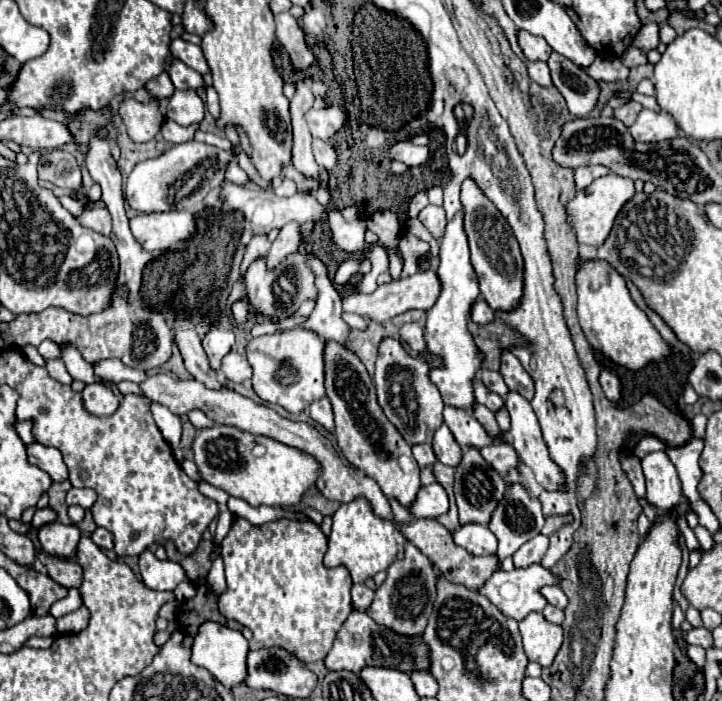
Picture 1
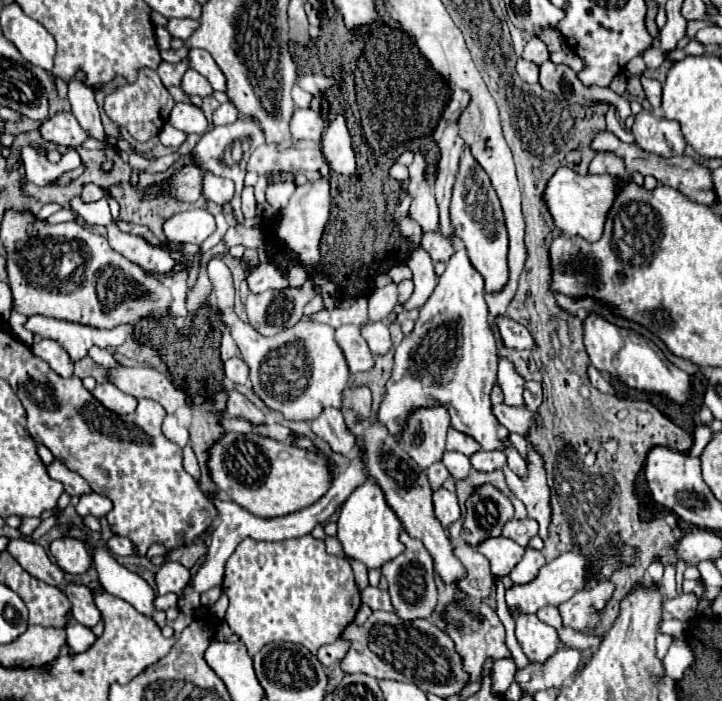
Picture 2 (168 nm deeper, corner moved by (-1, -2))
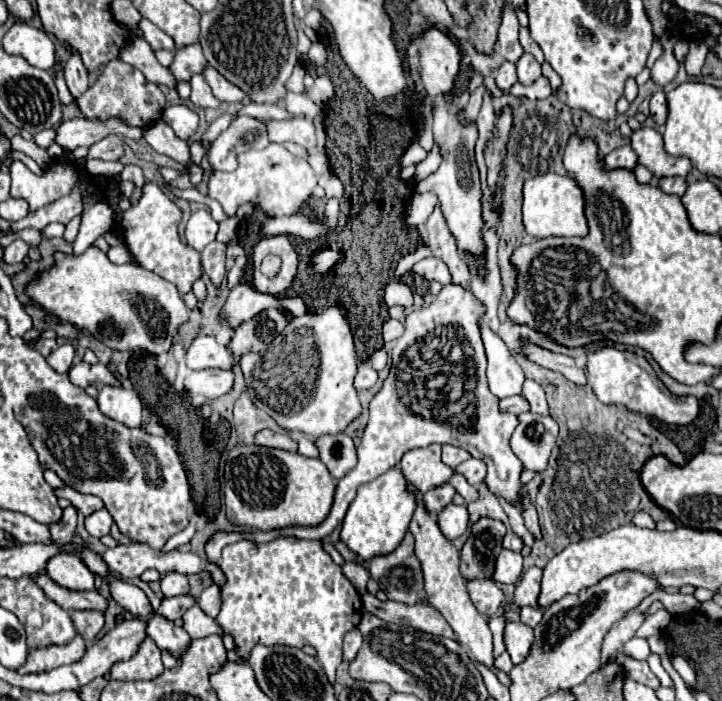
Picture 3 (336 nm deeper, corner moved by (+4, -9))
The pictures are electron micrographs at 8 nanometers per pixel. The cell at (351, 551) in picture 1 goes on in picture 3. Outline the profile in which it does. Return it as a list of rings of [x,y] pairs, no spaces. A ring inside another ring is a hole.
[[[398,468],[388,470],[386,474],[378,476],[372,482],[366,482],[358,488],[358,496],[350,504],[342,530],[340,540],[358,556],[360,562],[370,562],[374,556],[390,554],[398,548],[404,534],[408,532],[410,518],[414,514],[414,496],[406,492],[406,478]]]

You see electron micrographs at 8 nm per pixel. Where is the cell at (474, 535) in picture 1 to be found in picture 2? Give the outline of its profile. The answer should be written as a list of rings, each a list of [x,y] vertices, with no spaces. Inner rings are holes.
[[[491,537],[479,545],[479,553],[483,553],[491,563],[491,573],[497,577],[503,577],[503,575],[509,575],[511,569],[521,561],[525,547],[505,537],[497,537],[497,539]]]

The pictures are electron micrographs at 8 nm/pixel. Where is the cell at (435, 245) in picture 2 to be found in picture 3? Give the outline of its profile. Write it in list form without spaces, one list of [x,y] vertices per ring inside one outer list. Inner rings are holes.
[[[434,256],[424,258],[424,260],[420,260],[418,264],[414,264],[412,272],[416,272],[416,274],[424,276],[426,280],[438,280],[440,284],[448,284],[448,282],[450,282],[448,266],[446,266],[442,260],[434,258]]]

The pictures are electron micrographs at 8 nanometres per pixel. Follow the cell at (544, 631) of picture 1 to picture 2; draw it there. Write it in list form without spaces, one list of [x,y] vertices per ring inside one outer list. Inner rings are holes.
[[[525,613],[517,615],[515,623],[517,623],[515,627],[517,641],[529,661],[543,663],[555,653],[559,645],[559,635],[555,629],[551,629],[551,625],[539,621],[537,615],[525,615]]]

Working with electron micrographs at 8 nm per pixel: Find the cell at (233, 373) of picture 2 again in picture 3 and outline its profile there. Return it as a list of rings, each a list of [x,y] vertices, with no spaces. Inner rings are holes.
[[[206,368],[192,372],[184,380],[184,388],[192,398],[220,398],[234,386],[234,372],[220,368]]]

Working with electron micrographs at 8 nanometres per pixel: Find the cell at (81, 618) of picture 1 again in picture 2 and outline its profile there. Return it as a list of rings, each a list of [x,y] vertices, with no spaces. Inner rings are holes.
[[[67,583],[67,587],[63,589],[73,605],[71,613],[73,617],[85,625],[85,627],[95,627],[99,621],[101,621],[101,613],[95,605],[95,597],[93,593],[85,587],[85,585],[79,585],[79,583]]]

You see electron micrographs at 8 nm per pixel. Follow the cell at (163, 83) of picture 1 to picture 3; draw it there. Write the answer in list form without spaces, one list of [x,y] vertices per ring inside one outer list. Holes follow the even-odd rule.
[[[186,44],[176,50],[174,62],[168,68],[170,74],[176,78],[176,82],[188,82],[192,74],[200,74],[202,68],[206,68],[206,58],[202,54],[200,44]]]

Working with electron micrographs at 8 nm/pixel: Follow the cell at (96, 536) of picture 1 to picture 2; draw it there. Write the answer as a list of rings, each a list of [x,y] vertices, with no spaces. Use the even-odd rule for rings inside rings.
[[[115,535],[115,537],[109,539],[109,549],[115,555],[137,555],[135,545],[127,537],[119,537],[119,535]]]

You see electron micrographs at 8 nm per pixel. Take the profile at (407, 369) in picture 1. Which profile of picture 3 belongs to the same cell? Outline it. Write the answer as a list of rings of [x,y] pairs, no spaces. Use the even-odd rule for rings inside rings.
[[[432,444],[428,448],[416,448],[402,456],[402,474],[424,494],[426,490],[444,484],[454,474],[452,468],[444,466],[441,459],[442,446]]]

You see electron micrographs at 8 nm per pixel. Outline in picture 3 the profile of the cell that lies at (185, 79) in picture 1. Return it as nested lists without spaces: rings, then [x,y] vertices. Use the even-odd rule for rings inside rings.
[[[194,74],[190,78],[190,86],[192,86],[192,94],[190,94],[190,100],[196,104],[196,106],[202,106],[202,108],[218,108],[220,106],[220,100],[214,98],[214,94],[210,92],[208,84],[204,82],[204,78],[200,74]]]

